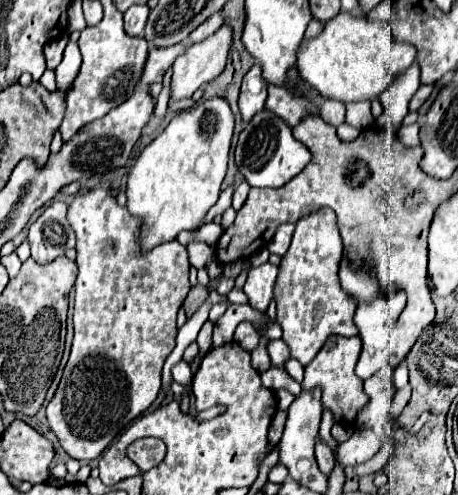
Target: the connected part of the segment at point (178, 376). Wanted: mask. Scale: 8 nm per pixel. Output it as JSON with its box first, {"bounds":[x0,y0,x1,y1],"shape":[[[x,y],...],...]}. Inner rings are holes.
{"bounds":[173,360,193,384],"shape":[[[183,360],[173,368],[173,380],[179,382],[179,384],[189,384],[191,376],[193,376],[191,366],[187,362],[183,362]]]}

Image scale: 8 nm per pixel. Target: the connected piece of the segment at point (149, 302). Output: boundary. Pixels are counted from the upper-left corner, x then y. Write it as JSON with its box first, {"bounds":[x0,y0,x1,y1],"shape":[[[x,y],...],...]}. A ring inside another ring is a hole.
{"bounds":[47,182,191,460],"shape":[[[103,182],[101,186],[93,188],[91,192],[87,194],[79,194],[75,196],[75,200],[69,204],[69,222],[71,222],[71,228],[75,230],[77,234],[77,266],[79,266],[79,274],[77,274],[77,280],[75,280],[75,312],[73,312],[73,324],[75,324],[75,338],[73,338],[73,348],[71,348],[71,356],[69,356],[69,362],[65,366],[65,372],[63,372],[63,378],[59,382],[59,388],[53,396],[53,400],[47,404],[47,422],[49,422],[49,428],[57,434],[63,450],[75,458],[75,460],[95,460],[103,454],[103,450],[115,440],[117,434],[121,434],[131,420],[135,420],[139,414],[143,414],[157,398],[159,390],[161,390],[161,368],[163,368],[163,362],[165,358],[173,352],[175,348],[175,336],[177,336],[177,312],[191,288],[189,284],[189,256],[187,256],[187,246],[179,244],[177,240],[173,242],[167,242],[167,244],[161,244],[157,246],[153,252],[147,252],[145,256],[141,256],[141,250],[137,246],[137,232],[139,232],[139,220],[135,216],[131,216],[127,212],[127,208],[119,206],[115,202],[115,198],[109,194],[109,184]]]}

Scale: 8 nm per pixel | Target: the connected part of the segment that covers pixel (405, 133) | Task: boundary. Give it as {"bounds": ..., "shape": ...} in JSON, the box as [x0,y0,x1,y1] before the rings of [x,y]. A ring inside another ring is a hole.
{"bounds":[399,124,419,146],"shape":[[[409,124],[409,126],[401,126],[399,130],[399,140],[405,146],[419,146],[419,124]]]}

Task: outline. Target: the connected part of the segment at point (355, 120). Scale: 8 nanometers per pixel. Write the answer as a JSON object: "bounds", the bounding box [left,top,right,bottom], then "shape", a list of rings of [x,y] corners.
{"bounds":[347,102,375,130],"shape":[[[371,102],[347,104],[347,124],[363,130],[363,128],[367,128],[373,122],[375,122],[375,118],[371,114]]]}

